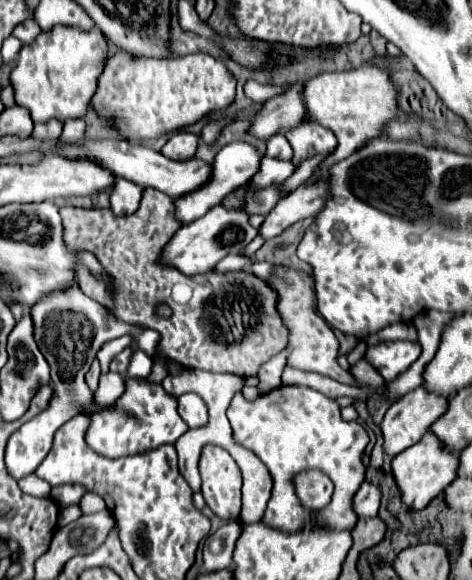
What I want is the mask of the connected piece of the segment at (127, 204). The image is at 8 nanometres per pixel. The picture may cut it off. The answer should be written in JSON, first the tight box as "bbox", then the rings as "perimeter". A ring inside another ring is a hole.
{"bbox":[110,179,142,217],"perimeter":[[[118,179],[118,183],[114,185],[112,193],[110,193],[110,203],[112,203],[112,211],[118,217],[124,215],[132,215],[138,211],[140,207],[140,199],[142,199],[142,187],[128,181],[128,179]]]}

